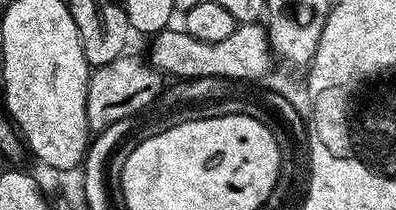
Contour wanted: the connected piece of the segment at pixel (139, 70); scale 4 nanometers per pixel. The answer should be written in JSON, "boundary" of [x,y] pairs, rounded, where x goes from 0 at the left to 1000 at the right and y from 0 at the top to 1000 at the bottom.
{"boundary":[[[331,262],[298,267],[285,295],[227,348],[220,390],[220,600],[232,633],[263,629],[285,581],[338,552],[402,462],[407,348],[381,319],[369,281],[348,286]]]}

